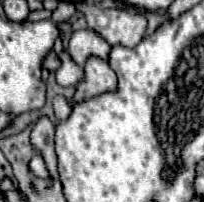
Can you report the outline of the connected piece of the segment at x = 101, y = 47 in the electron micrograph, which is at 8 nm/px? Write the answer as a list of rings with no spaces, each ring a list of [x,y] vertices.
[[[77,30],[77,32],[73,32],[69,48],[67,48],[71,58],[81,66],[85,64],[85,58],[89,58],[89,54],[93,54],[95,58],[105,58],[107,60],[109,50],[111,50],[111,46],[95,30]]]

